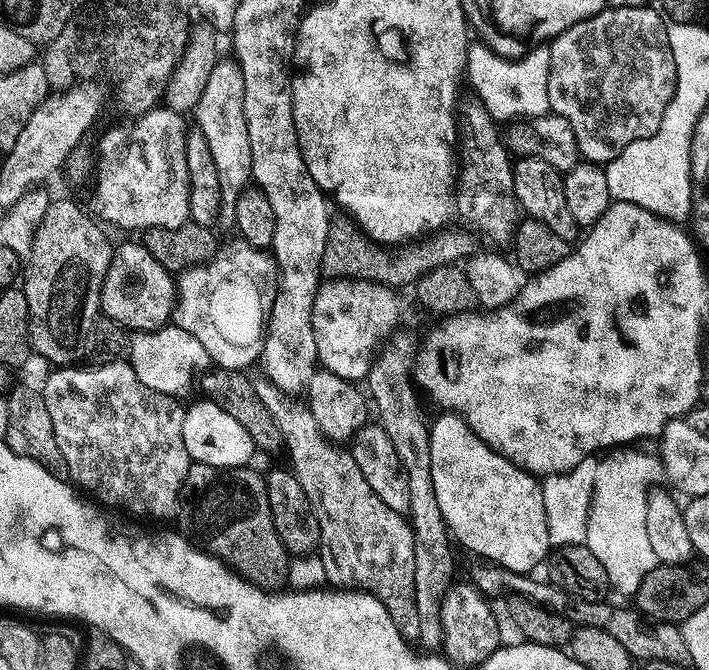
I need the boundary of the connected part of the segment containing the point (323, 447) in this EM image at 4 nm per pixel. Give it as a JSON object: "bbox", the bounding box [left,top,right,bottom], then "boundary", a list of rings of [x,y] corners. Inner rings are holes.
{"bbox":[255,378,422,642],"boundary":[[[266,378],[255,381],[258,398],[266,402],[266,410],[278,422],[283,443],[288,448],[288,456],[292,459],[290,471],[295,474],[298,482],[316,507],[318,522],[321,524],[321,540],[318,555],[326,566],[328,584],[340,590],[359,589],[369,592],[374,598],[386,606],[390,618],[394,618],[394,626],[409,642],[416,642],[420,636],[422,621],[416,605],[416,586],[414,584],[415,544],[412,525],[401,513],[390,510],[374,490],[370,490],[370,482],[362,474],[358,462],[351,451],[339,452],[333,441],[326,439],[318,422],[314,422],[314,414],[310,414],[307,403],[298,404],[291,395],[281,394]]]}

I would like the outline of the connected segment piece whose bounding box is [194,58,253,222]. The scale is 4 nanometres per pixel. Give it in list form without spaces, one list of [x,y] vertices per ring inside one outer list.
[[[234,58],[217,59],[216,64],[210,70],[210,78],[206,78],[206,90],[202,90],[202,98],[198,98],[196,107],[194,109],[195,127],[202,130],[202,134],[206,134],[206,146],[210,146],[210,155],[214,158],[214,166],[218,166],[218,182],[222,186],[222,200],[224,202],[221,208],[221,219],[228,222],[235,221],[236,219],[236,203],[238,202],[238,194],[242,194],[244,189],[249,187],[253,183],[252,179],[252,147],[250,146],[250,134],[246,134],[246,110],[244,109],[244,91],[246,90],[246,82],[242,82],[242,70],[240,69],[240,63]]]

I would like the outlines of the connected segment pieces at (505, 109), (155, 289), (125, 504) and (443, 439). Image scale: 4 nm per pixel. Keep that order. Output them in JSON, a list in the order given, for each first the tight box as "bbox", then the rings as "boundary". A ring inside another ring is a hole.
[{"bbox":[466,42,550,122],"boundary":[[[472,42],[468,46],[468,67],[466,80],[472,83],[475,97],[480,99],[497,122],[516,122],[521,118],[535,118],[549,115],[550,94],[550,47],[533,48],[519,60],[509,60],[493,52],[483,42]]]},{"bbox":[100,243,177,332],"boundary":[[[117,243],[112,249],[110,270],[106,270],[106,278],[102,282],[100,310],[125,330],[153,332],[173,319],[177,287],[173,273],[167,272],[162,262],[157,262],[143,243]]]},{"bbox":[44,358,190,520],"boundary":[[[116,358],[111,362],[113,364],[100,364],[97,368],[87,366],[81,373],[76,371],[65,372],[64,369],[57,367],[58,375],[53,376],[44,389],[46,392],[46,410],[50,410],[50,422],[54,422],[54,434],[58,438],[58,450],[62,450],[62,458],[66,458],[68,476],[77,489],[83,490],[93,501],[99,502],[101,505],[109,504],[112,508],[121,508],[122,511],[129,512],[132,516],[153,516],[156,520],[168,520],[172,516],[173,519],[180,510],[180,491],[184,488],[184,479],[190,463],[186,442],[182,442],[185,405],[179,404],[181,401],[175,396],[167,396],[158,390],[150,390],[150,386],[138,382],[138,374],[134,374],[131,364],[123,359]]]},{"bbox":[430,414,550,573],"boundary":[[[447,414],[441,420],[431,421],[430,464],[434,494],[442,510],[442,518],[449,533],[460,539],[464,548],[469,548],[476,556],[485,556],[485,561],[500,565],[506,571],[531,573],[548,556],[550,534],[546,524],[546,506],[540,489],[541,481],[531,472],[525,472],[517,464],[511,464],[502,454],[498,454],[464,421],[459,414]]]}]

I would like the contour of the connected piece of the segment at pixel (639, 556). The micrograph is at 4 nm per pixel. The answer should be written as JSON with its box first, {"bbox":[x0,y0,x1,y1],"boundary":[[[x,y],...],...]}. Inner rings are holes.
{"bbox":[586,446,662,598],"boundary":[[[628,446],[623,450],[612,450],[603,457],[598,466],[598,475],[594,478],[592,505],[586,526],[586,543],[589,550],[606,566],[608,583],[628,598],[635,597],[642,586],[646,574],[657,566],[656,555],[650,546],[650,538],[646,538],[646,510],[648,509],[648,494],[650,489],[661,479],[662,465],[655,455],[647,456],[644,452],[635,452],[635,447]]]}

